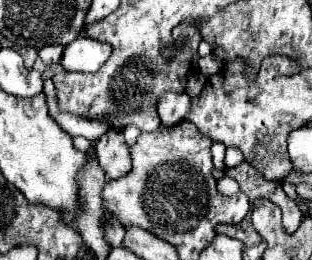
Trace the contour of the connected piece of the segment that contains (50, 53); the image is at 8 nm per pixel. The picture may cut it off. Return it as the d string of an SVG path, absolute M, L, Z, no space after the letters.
M57 44L55 46L45 46L45 48L39 50L39 58L43 60L45 66L53 66L53 64L59 64L63 50L65 50L65 46L57 46Z

